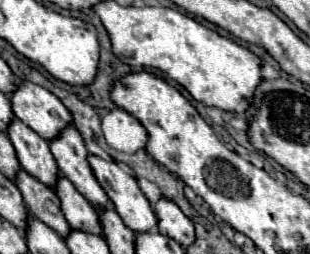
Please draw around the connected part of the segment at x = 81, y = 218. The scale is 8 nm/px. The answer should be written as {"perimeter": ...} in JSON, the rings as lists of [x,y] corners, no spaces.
{"perimeter":[[[59,177],[57,181],[57,197],[61,199],[61,209],[71,229],[79,229],[85,233],[95,233],[103,237],[103,227],[99,221],[99,213],[89,205],[89,201],[73,187],[67,177]]]}

